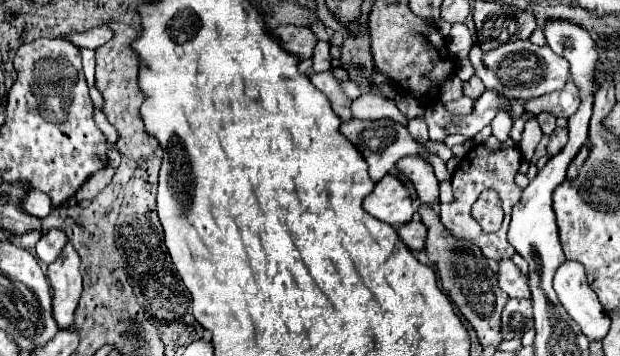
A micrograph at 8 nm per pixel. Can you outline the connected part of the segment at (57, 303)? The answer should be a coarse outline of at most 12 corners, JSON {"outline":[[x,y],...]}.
{"outline":[[70,245],[48,265],[54,319],[74,323],[82,293],[80,257]]}

